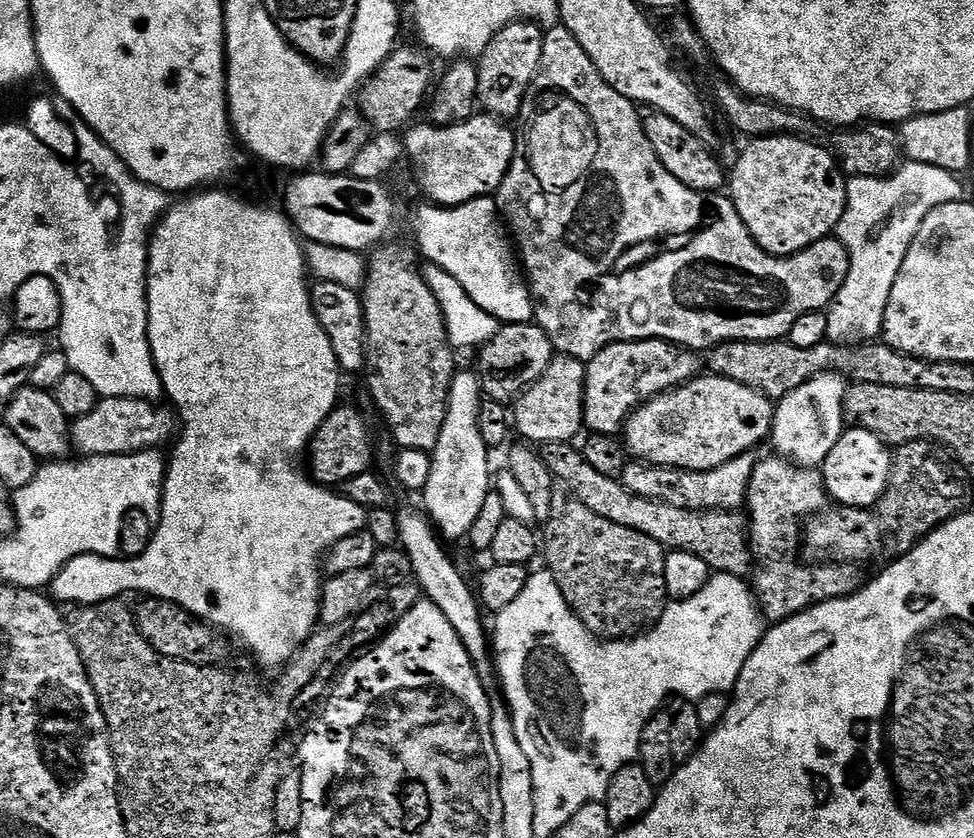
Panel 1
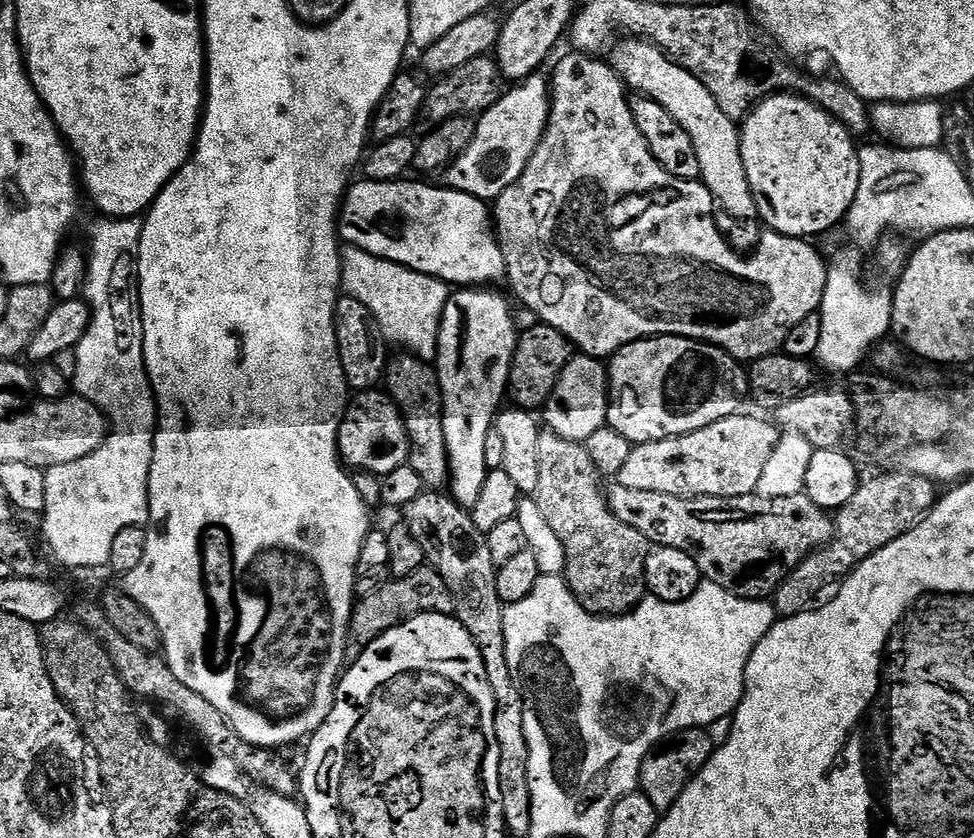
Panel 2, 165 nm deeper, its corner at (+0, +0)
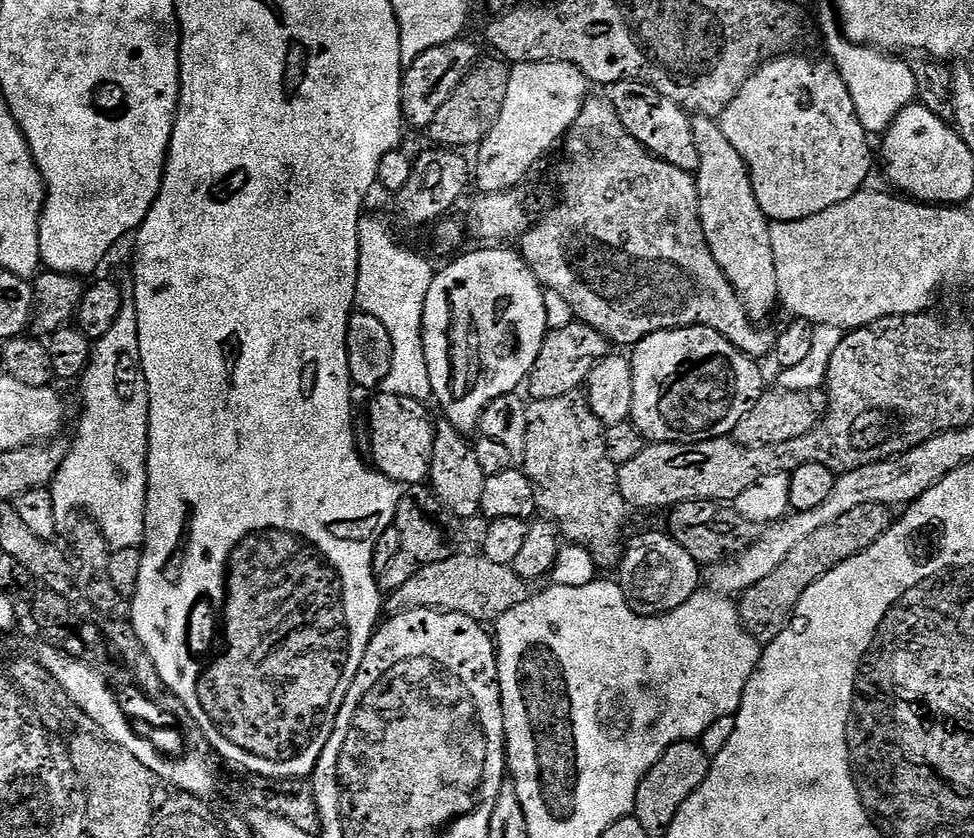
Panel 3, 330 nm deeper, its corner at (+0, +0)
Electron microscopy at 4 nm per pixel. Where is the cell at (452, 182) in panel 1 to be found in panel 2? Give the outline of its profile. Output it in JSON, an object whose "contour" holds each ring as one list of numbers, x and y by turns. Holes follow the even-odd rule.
{"contour":[[543,75,529,76,509,87,490,110,476,120,476,133,466,150,448,165,443,183,455,192,465,192,485,202,495,202,526,170,544,136,550,107,550,84]]}

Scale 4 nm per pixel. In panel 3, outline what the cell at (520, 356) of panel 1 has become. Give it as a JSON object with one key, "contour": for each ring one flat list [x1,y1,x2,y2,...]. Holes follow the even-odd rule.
{"contour":[[579,322,564,324,561,328,553,327,542,342,542,350,538,350,538,358,534,358,534,366,526,381,527,395,532,400,546,398,562,398,562,394,581,391,587,385,588,375,610,354,610,342,594,326,586,326]]}

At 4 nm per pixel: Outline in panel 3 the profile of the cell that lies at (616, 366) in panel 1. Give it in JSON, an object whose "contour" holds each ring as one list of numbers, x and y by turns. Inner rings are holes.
{"contour":[[671,328,665,332,655,332,634,345,630,352,630,359,634,374,634,402,630,420,644,435,645,441,653,444,697,444,703,440,713,440,723,436,731,437,736,431,738,422,742,422,742,418,746,418,746,414,750,414,750,410,754,410,754,402,758,402,758,398,762,398,766,391,764,376,760,373,759,366,756,365,759,363,745,352,739,352,725,336,709,328]]}

